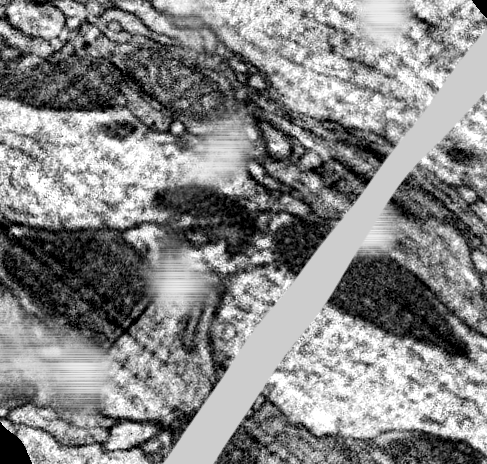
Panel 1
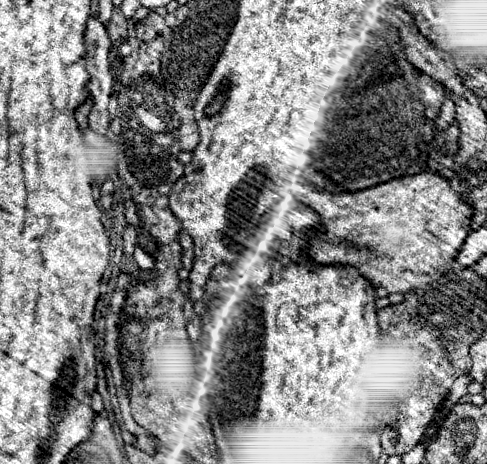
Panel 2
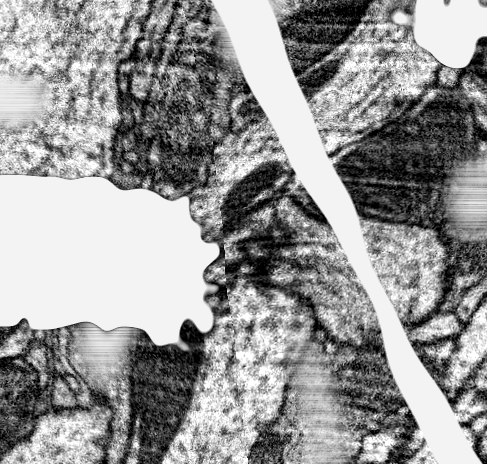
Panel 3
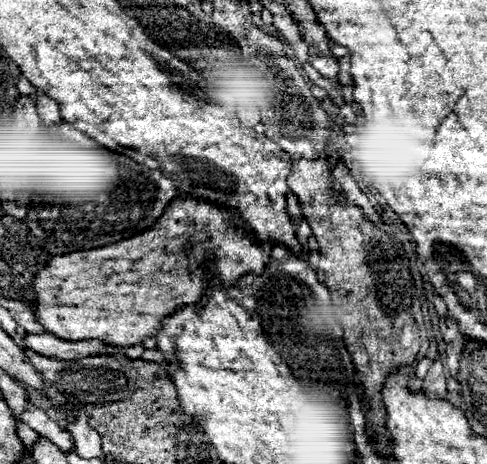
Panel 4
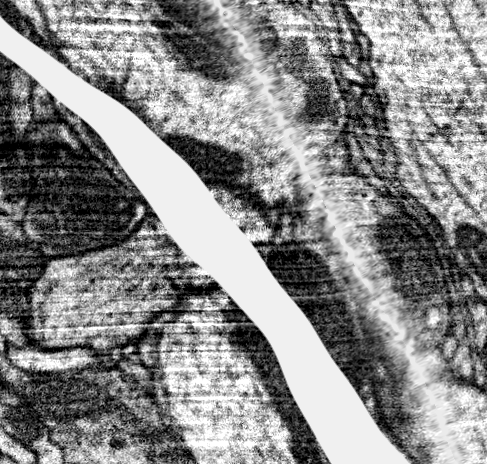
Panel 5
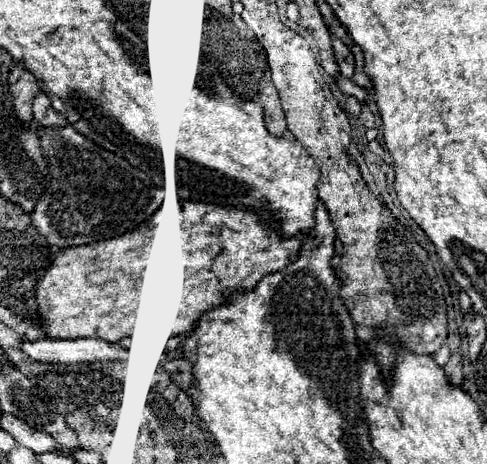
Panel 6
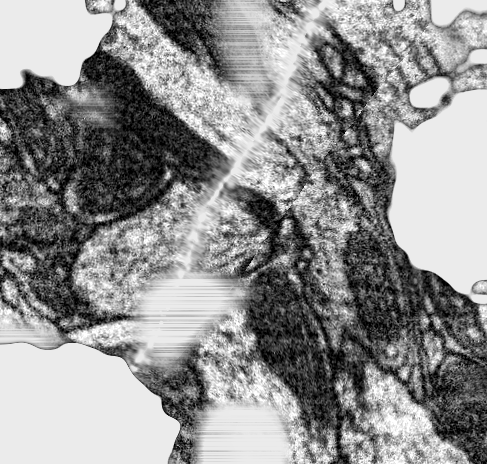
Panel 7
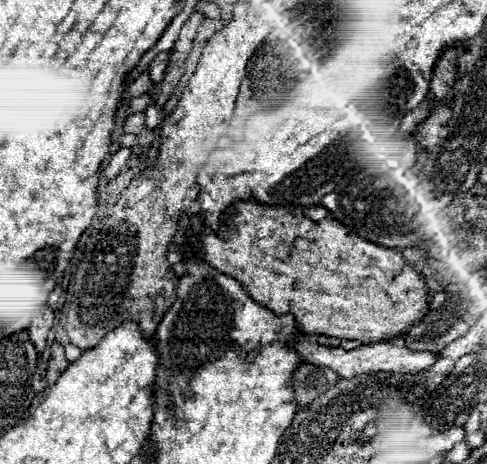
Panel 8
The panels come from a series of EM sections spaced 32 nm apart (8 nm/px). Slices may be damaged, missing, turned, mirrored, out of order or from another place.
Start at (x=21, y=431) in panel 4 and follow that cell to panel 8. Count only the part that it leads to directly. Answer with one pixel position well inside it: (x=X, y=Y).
(x=455, y=457)

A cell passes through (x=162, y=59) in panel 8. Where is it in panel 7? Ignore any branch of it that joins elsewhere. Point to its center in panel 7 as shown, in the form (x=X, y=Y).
(x=335, y=64)

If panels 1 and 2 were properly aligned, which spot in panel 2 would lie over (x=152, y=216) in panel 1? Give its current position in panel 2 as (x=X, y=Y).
(x=277, y=175)

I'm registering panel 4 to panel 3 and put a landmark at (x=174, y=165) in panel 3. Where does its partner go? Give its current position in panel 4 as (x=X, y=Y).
(x=300, y=125)

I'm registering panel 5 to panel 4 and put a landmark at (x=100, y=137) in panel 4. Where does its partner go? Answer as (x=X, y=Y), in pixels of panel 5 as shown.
(x=88, y=138)

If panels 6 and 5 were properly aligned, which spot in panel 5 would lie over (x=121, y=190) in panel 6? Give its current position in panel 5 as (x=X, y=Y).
(x=105, y=203)

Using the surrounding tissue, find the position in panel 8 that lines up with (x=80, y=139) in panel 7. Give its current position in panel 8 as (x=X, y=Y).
(x=414, y=160)

